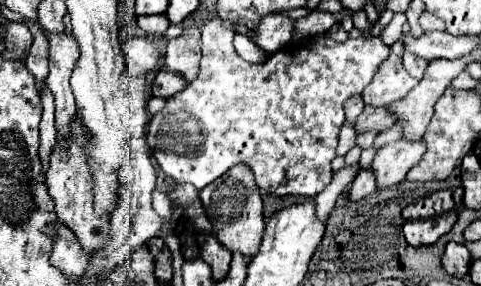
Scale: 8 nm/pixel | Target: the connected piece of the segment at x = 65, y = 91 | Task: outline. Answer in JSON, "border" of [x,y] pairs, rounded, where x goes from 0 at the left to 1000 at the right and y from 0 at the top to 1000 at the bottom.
{"border":[[[102,119],[102,266],[98,266],[98,294],[114,336],[114,441],[119,441],[119,469],[123,476],[139,476],[143,469],[143,427],[148,406],[156,399],[156,343],[148,329],[148,245],[156,238],[156,217],[164,210],[164,161],[156,161],[156,133],[152,119]]]}

